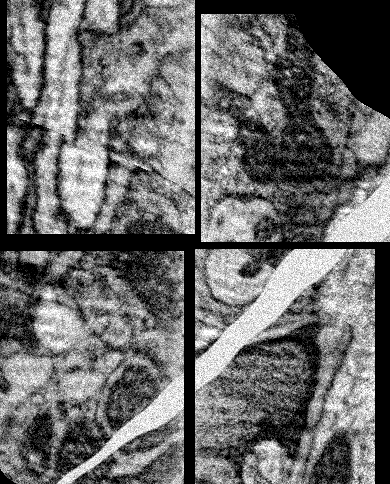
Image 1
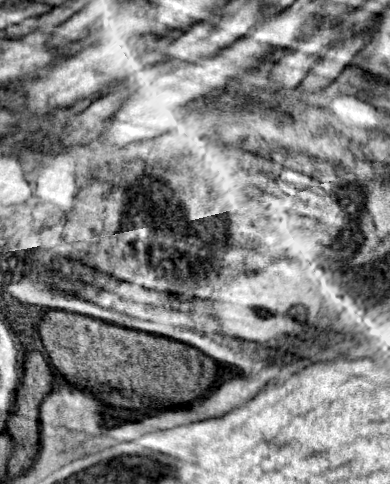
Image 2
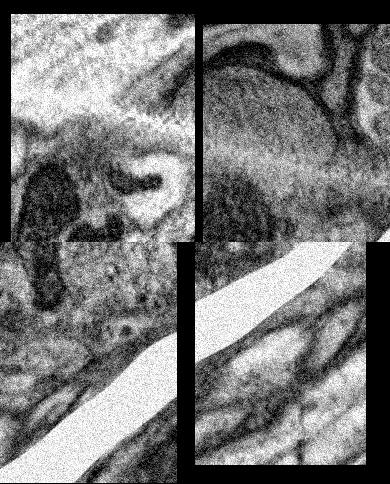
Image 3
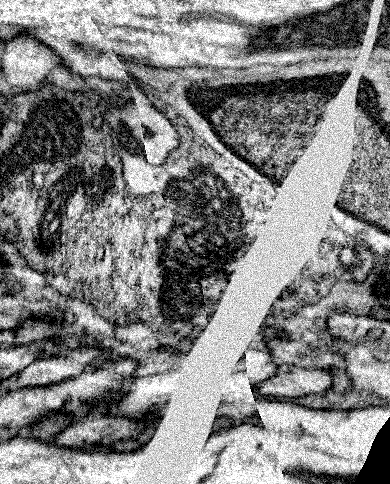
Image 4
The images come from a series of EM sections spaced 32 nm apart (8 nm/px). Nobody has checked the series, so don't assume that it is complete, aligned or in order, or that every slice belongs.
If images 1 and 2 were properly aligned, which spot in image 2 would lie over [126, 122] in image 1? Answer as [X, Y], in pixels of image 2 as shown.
[229, 141]

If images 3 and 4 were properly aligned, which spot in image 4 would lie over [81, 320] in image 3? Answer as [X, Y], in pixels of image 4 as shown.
[60, 287]

